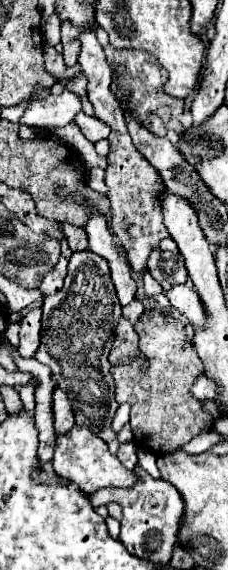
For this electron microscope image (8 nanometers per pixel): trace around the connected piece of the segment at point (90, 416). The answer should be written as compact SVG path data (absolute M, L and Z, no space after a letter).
M75 252L69 260L69 272L65 276L65 286L55 296L45 296L43 304L43 330L41 330L41 346L37 348L35 358L51 368L51 374L57 382L57 386L67 392L77 426L87 426L89 430L101 430L111 424L117 402L115 402L115 384L111 378L111 364L107 360L109 350L113 346L113 330L121 318L121 304L115 294L115 286L109 278L109 266L99 258L97 254Z

